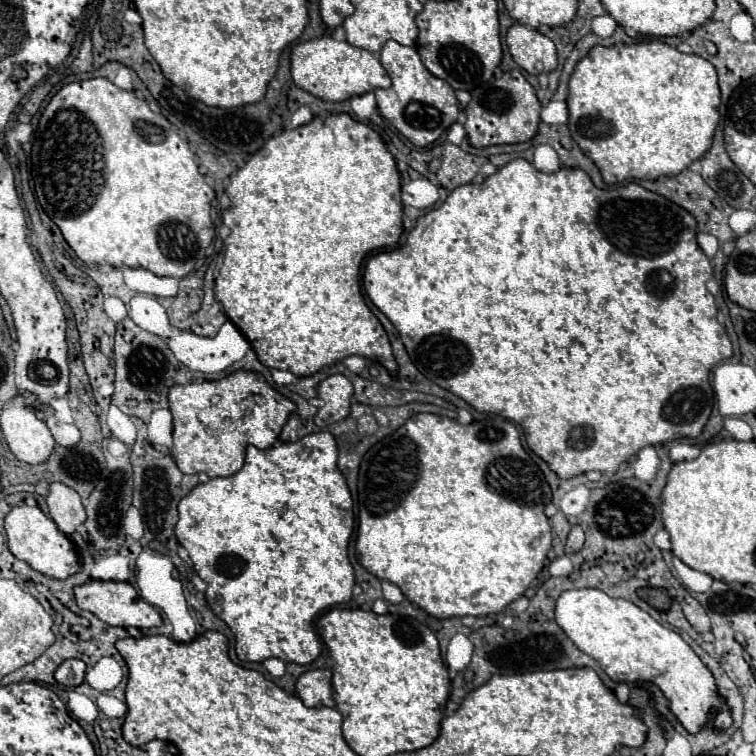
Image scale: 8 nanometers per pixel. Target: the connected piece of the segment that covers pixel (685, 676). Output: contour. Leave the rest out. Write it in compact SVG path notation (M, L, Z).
M597 588L567 590L557 600L555 620L563 628L563 632L575 642L579 650L583 650L585 654L589 654L601 664L601 668L607 672L607 676L613 682L617 684L619 682L625 682L625 684L653 682L663 692L663 696L669 700L669 710L675 714L675 718L681 722L681 726L689 734L697 734L697 730L705 726L705 718L709 718L709 710L713 710L713 706L717 706L717 726L721 726L721 730L727 730L733 724L729 706L725 706L725 702L717 698L717 682L713 682L713 674L709 674L709 668L701 662L701 658L697 658L691 646L675 630L661 626L633 602L611 598Z

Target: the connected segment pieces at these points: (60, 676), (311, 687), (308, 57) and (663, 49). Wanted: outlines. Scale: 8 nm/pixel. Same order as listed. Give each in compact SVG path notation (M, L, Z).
M65 660L57 670L57 682L65 686L79 686L85 676L85 662L83 660Z
M309 670L299 676L295 684L295 694L309 708L319 706L335 706L333 690L331 690L331 672L329 670Z
M321 36L295 44L291 48L291 76L299 88L327 102L341 102L351 96L373 92L375 88L391 86L391 80L375 54L351 46L345 40L339 42L331 36Z
M653 40L649 44L617 44L617 46L593 46L585 58L581 58L569 78L569 96L567 96L567 106L569 106L569 132L571 132L571 138L579 144L579 148L583 150L583 154L587 158L591 158L595 162L595 166L599 168L601 176L603 176L603 182L605 184L621 184L629 178L635 178L635 180L641 180L641 178L649 178L649 180L655 180L659 176L675 176L679 174L681 170L685 170L693 160L701 158L711 142L713 142L713 132L715 132L715 126L717 126L717 120L719 120L719 102L721 102L721 96L719 96L719 84L717 84L717 72L713 68L711 62L707 62L705 58L697 56L697 54L681 54L675 46L669 46L665 42L659 42L659 40Z

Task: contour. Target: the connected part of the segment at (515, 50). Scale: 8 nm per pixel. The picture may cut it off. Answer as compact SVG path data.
M513 24L507 30L505 42L513 60L527 74L537 76L543 72L551 72L557 66L557 52L553 40L525 24Z

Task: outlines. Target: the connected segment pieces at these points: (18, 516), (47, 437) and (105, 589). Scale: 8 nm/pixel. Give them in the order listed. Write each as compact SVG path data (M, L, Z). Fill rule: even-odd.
M17 504L11 508L3 520L5 532L7 532L7 546L11 554L23 562L27 562L31 568L37 572L49 576L49 578L69 578L71 574L81 570L81 560L73 548L73 542L57 530L55 522L41 512L39 506L29 506L29 504Z
M21 398L11 400L3 408L3 412L1 412L1 432L3 432L11 452L15 454L15 458L25 462L25 464L43 464L43 462L47 462L47 458L51 456L51 452L55 448L55 440L53 440L49 428L45 426L45 422L39 420L35 416L35 410L29 404L25 404Z
M89 580L81 586L75 586L75 600L77 606L83 610L93 612L99 620L103 620L109 626L121 626L121 628L155 628L161 626L161 614L157 608L147 604L137 590L129 582L103 582L103 580Z

